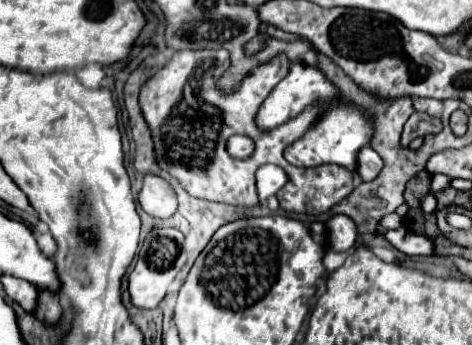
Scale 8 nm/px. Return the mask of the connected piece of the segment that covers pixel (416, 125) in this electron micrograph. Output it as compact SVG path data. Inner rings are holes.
M415 111L404 124L401 145L407 147L410 141L417 137L434 135L434 133L440 133L440 131L442 131L442 121L440 119L428 115L428 113Z

